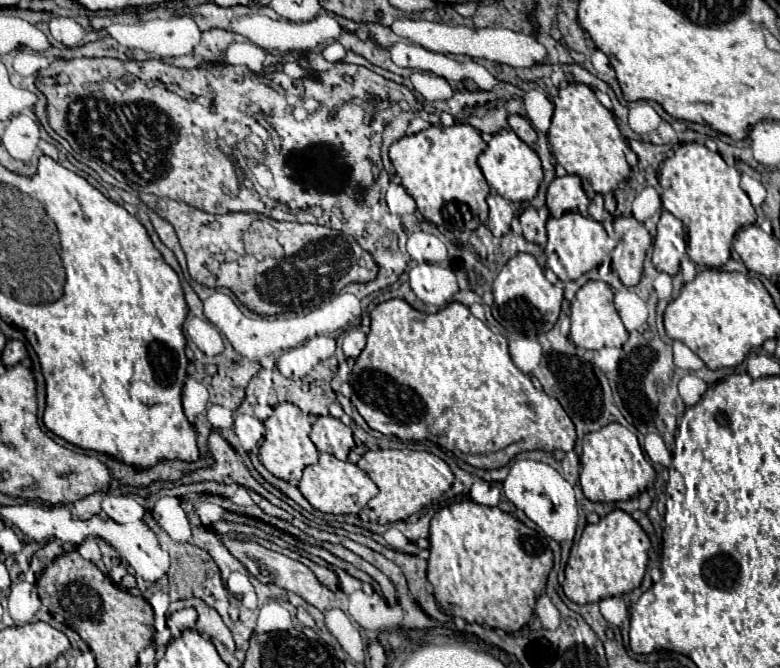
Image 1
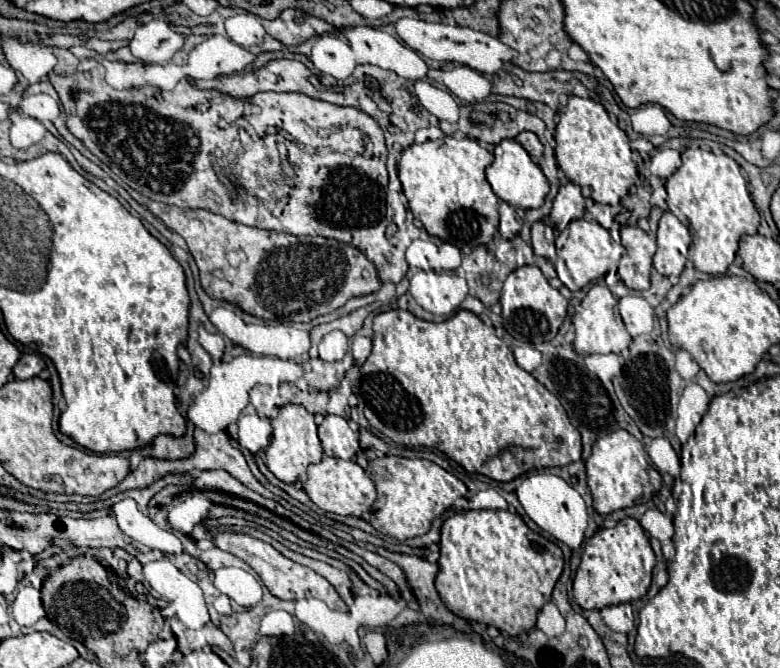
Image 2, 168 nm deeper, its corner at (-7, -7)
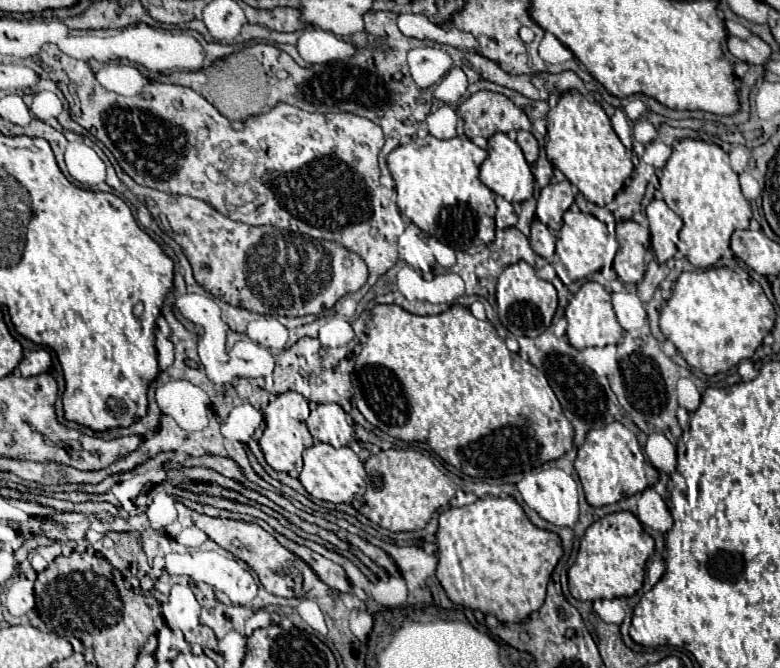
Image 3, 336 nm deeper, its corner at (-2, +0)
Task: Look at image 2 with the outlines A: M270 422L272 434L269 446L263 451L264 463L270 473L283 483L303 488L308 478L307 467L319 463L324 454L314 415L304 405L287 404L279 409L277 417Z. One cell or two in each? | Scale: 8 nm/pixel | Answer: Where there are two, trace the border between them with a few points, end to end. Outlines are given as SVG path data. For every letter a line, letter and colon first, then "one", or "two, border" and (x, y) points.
A: one

